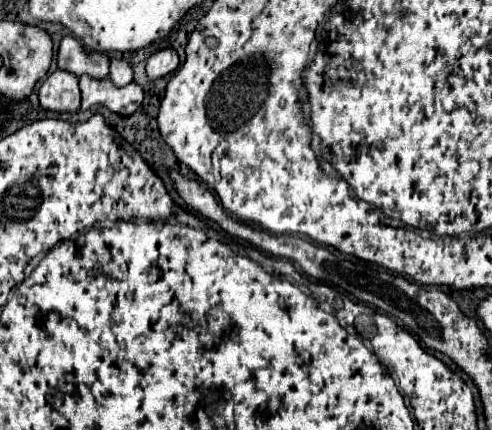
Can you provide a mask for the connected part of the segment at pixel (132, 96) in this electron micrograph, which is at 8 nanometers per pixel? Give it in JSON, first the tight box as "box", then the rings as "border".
{"box":[79,74,145,116],"border":[[[83,74],[79,76],[79,86],[81,86],[81,110],[89,110],[91,106],[101,104],[119,116],[131,116],[145,98],[143,88],[135,82],[117,88],[109,78],[97,80],[87,78],[87,74]]]}

